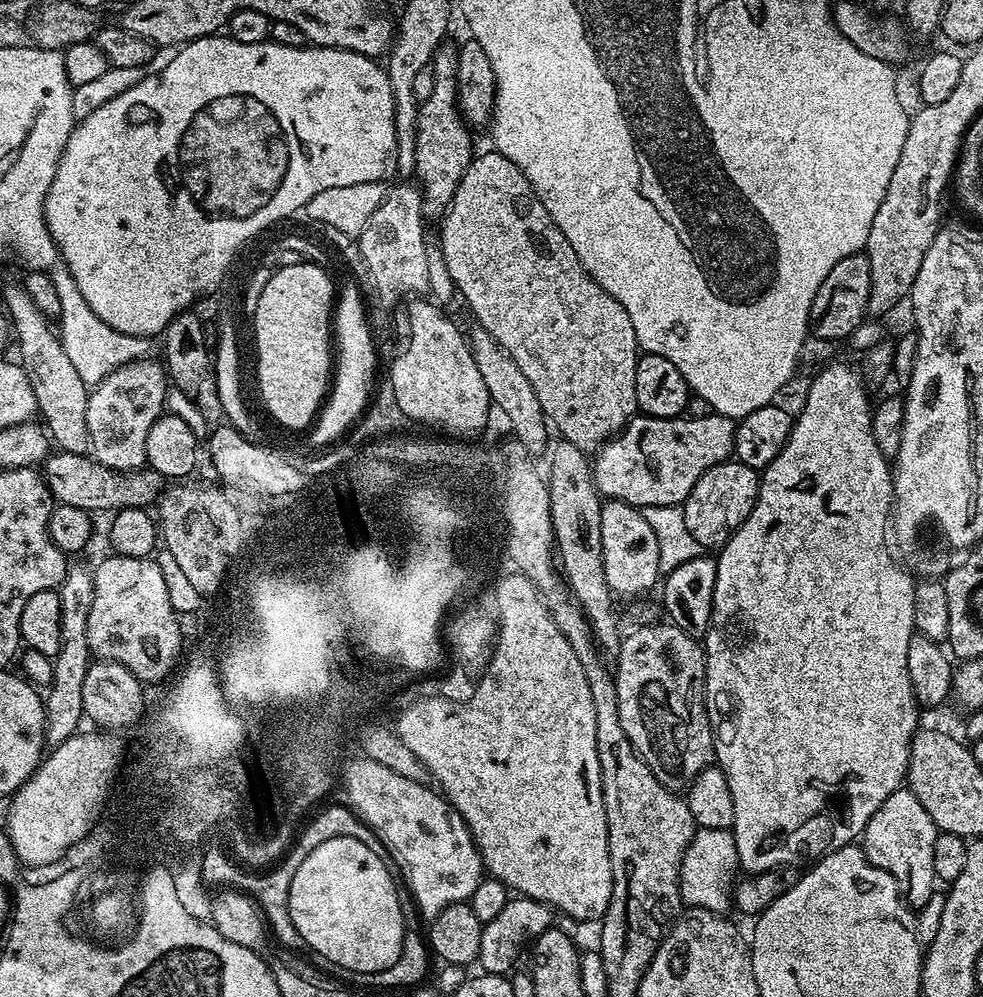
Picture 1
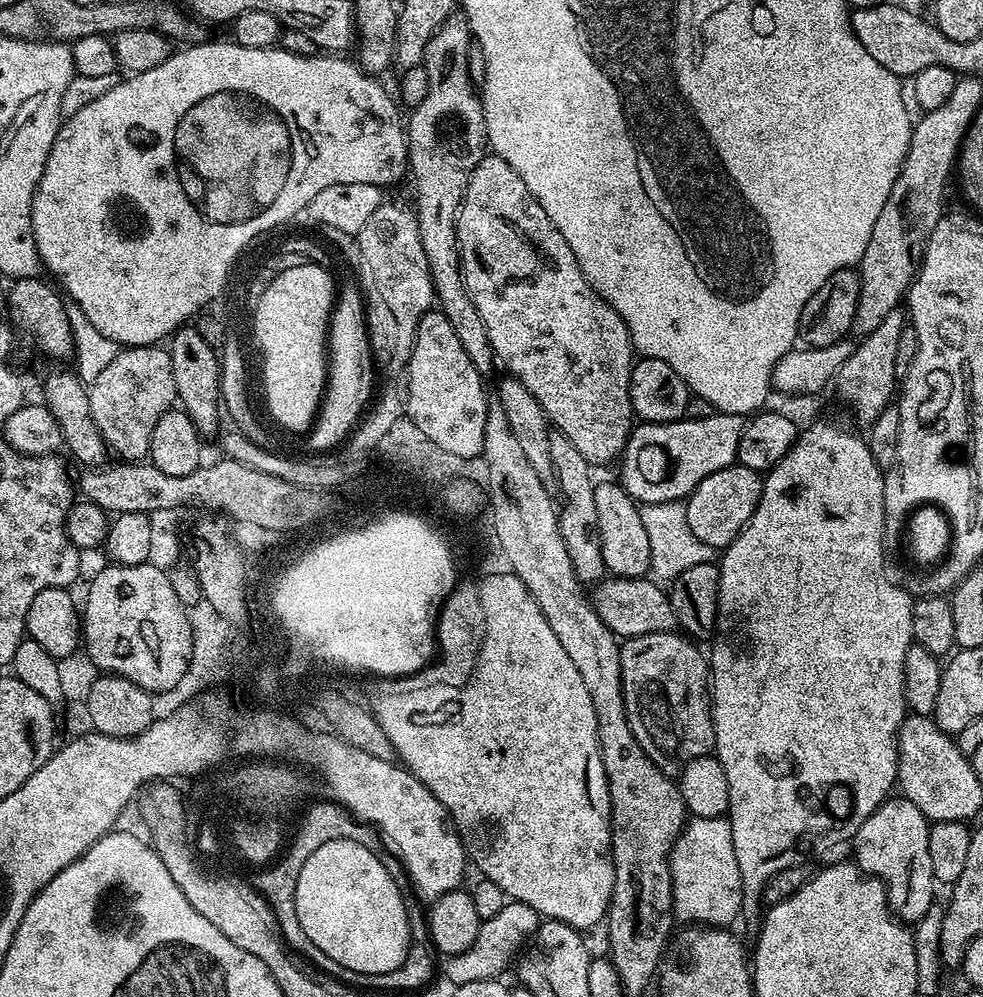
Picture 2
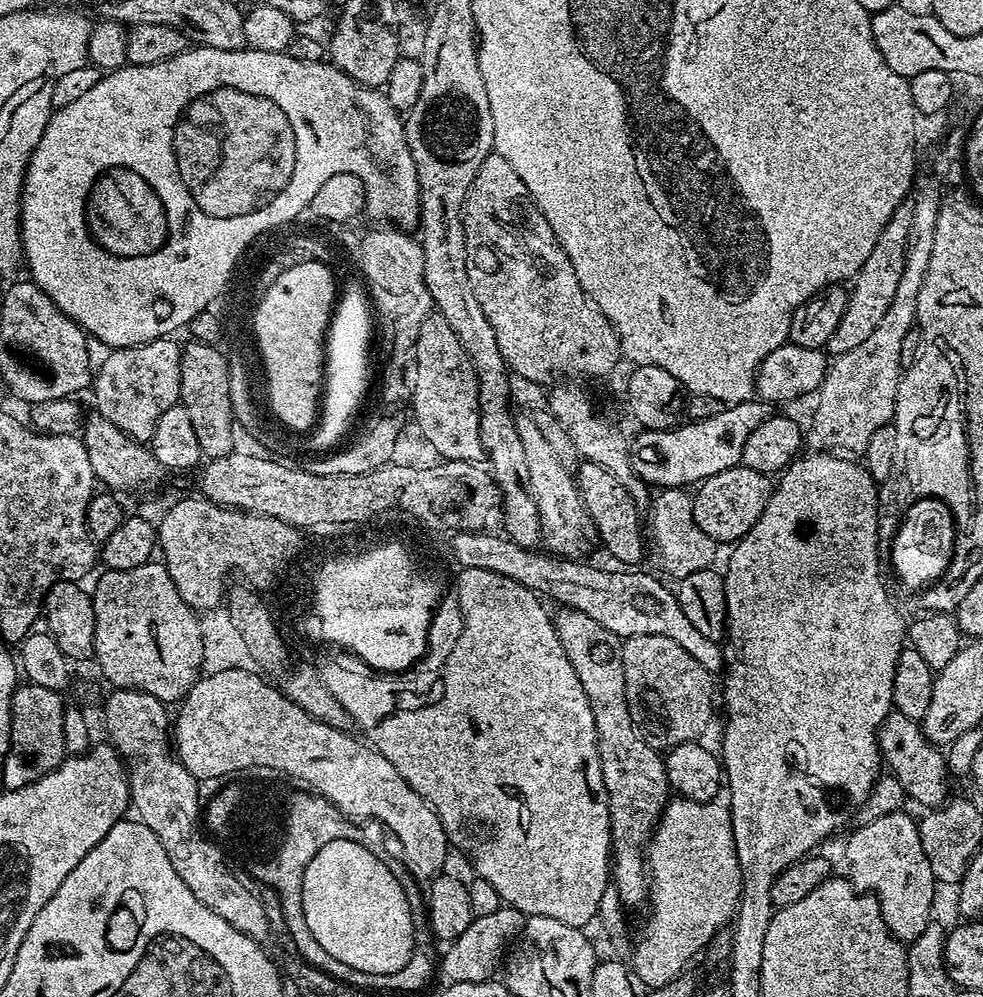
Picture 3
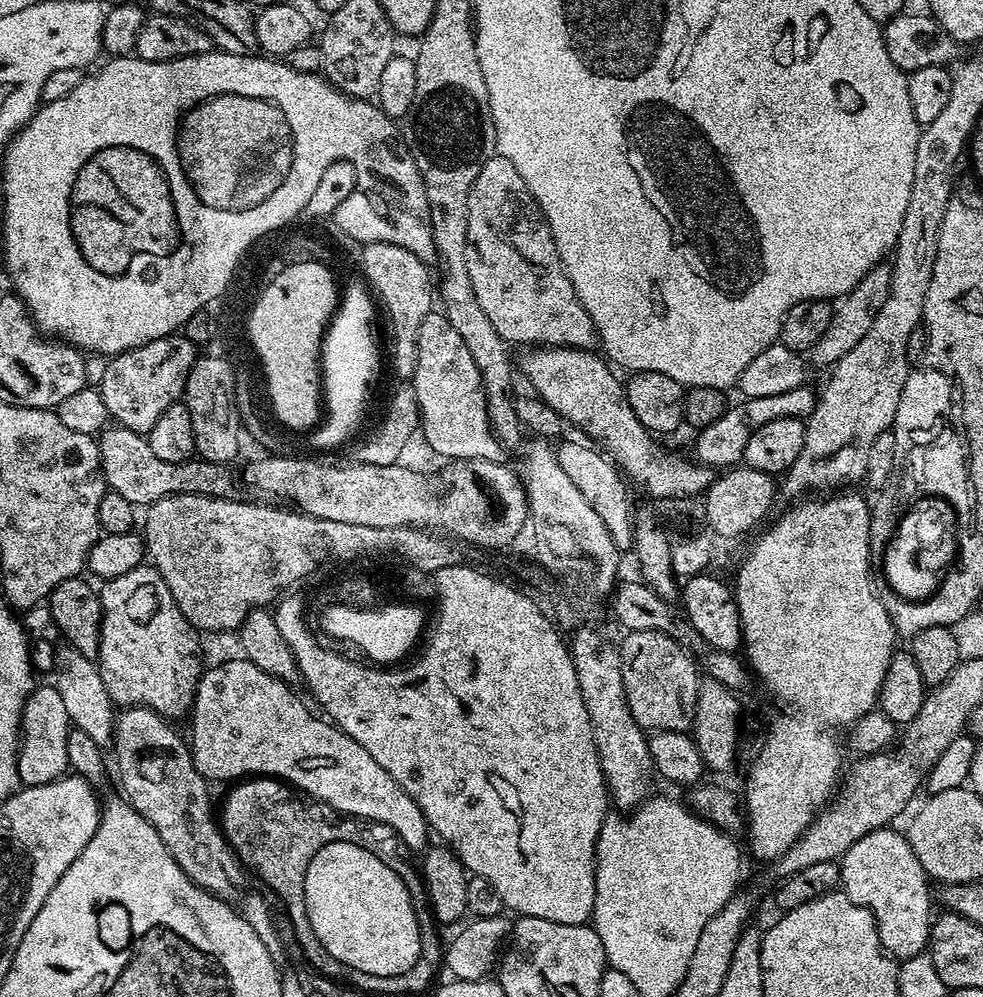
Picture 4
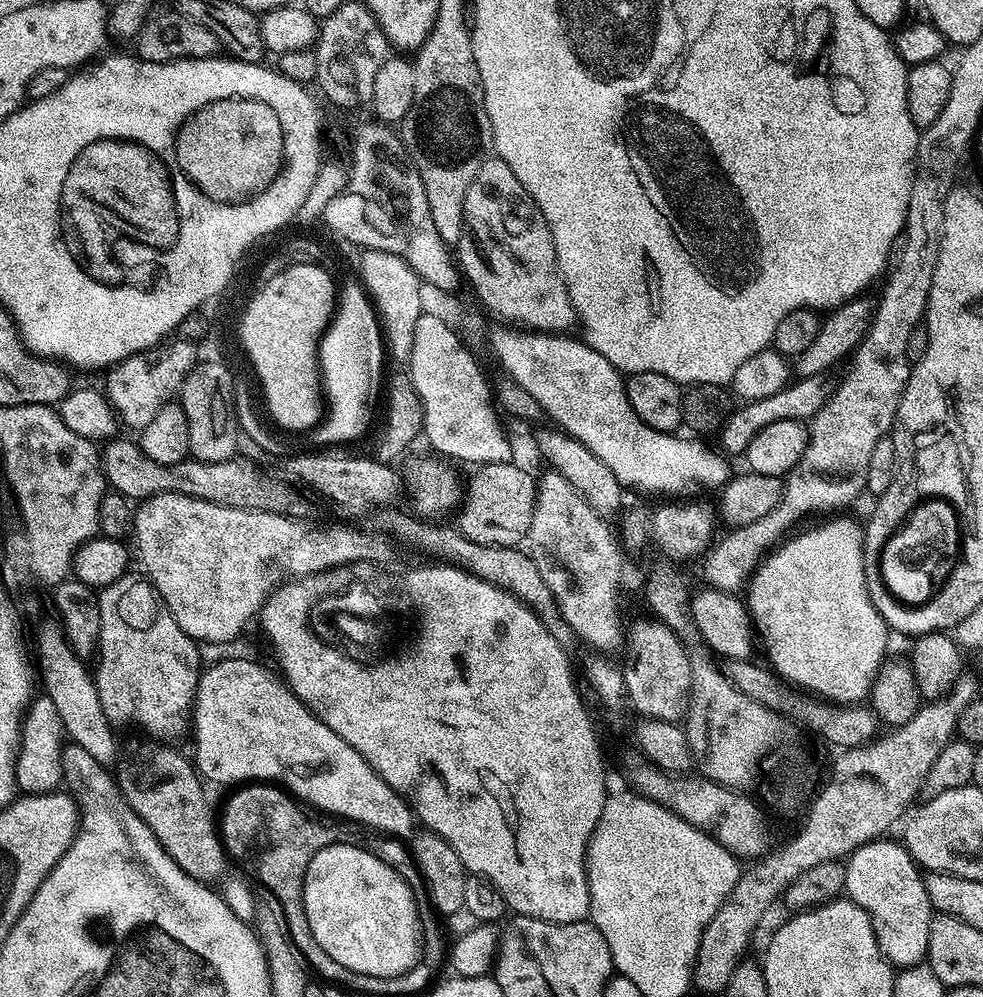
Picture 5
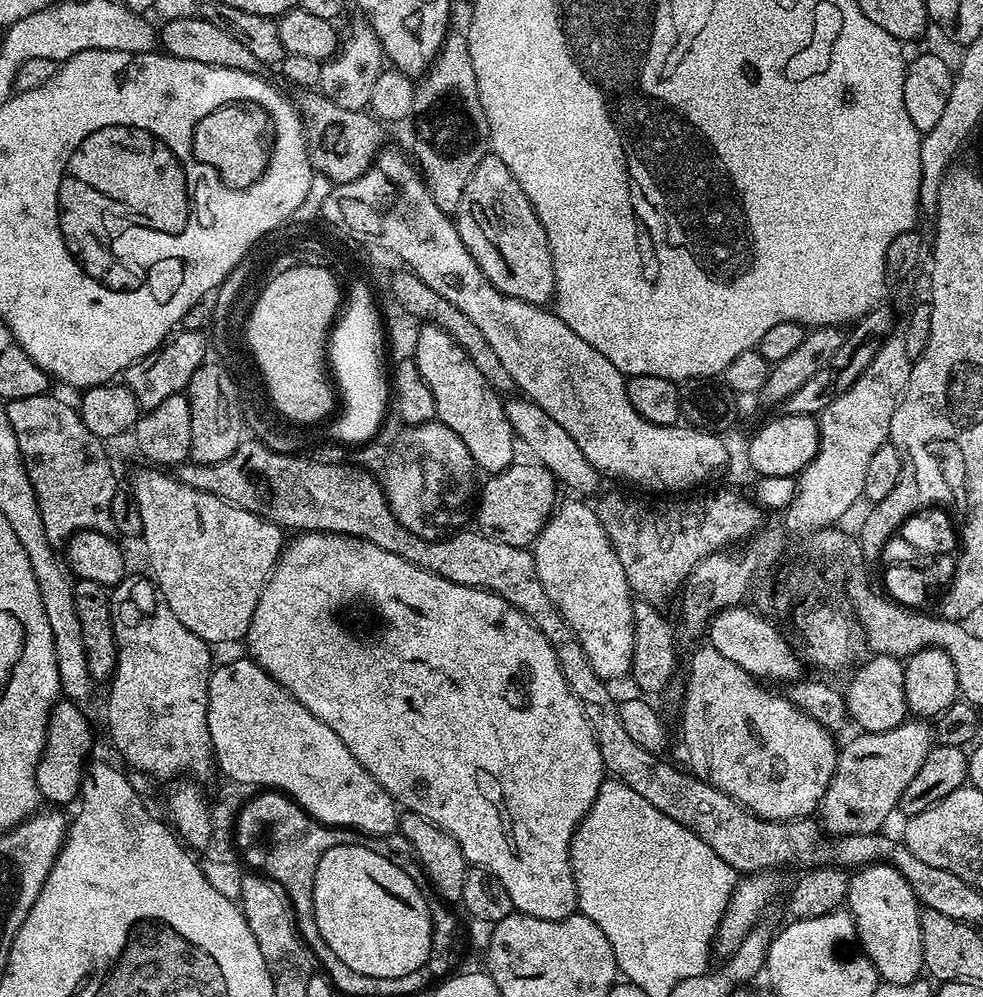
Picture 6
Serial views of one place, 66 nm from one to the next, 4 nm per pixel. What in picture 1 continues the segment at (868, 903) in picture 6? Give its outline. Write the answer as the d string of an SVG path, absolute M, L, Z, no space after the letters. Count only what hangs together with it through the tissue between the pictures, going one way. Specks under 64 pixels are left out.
M906 786L890 794L890 798L874 810L864 828L862 847L866 858L893 876L905 901L916 910L926 906L938 884L934 874L934 842L937 835L934 818L926 814L926 806L922 806L922 802L918 802L916 795Z

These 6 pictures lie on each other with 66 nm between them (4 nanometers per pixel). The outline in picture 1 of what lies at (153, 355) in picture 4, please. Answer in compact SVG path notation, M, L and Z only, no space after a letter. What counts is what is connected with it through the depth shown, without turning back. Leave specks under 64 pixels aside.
M152 359L131 360L118 366L88 393L86 430L90 455L97 464L115 472L135 472L147 465L146 438L150 426L166 412L170 379L163 363Z

